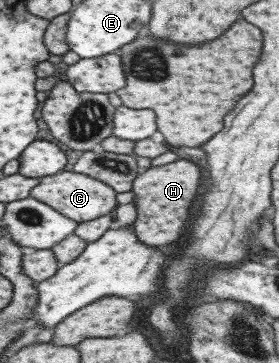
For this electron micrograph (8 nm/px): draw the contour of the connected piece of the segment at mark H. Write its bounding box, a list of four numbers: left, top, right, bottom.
[131,159,200,246]

